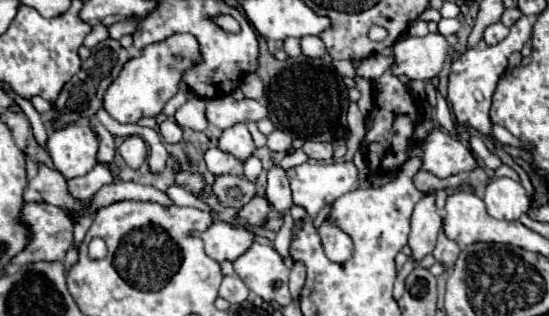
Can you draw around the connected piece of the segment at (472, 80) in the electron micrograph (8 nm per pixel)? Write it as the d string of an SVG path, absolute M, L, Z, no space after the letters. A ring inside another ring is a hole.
M523 16L511 26L511 32L503 42L499 42L495 46L485 46L485 48L481 48L481 46L469 48L453 62L451 74L449 74L449 100L451 100L453 112L455 112L455 118L459 124L469 124L485 136L491 134L489 110L491 110L491 98L493 98L497 80L501 78L501 74L507 68L509 54L519 52L529 38L531 38L531 22L527 16Z

